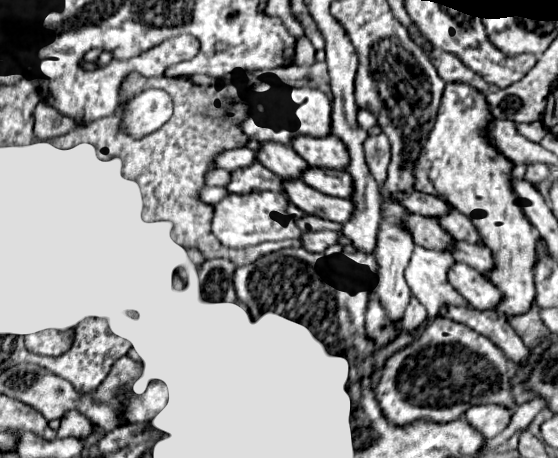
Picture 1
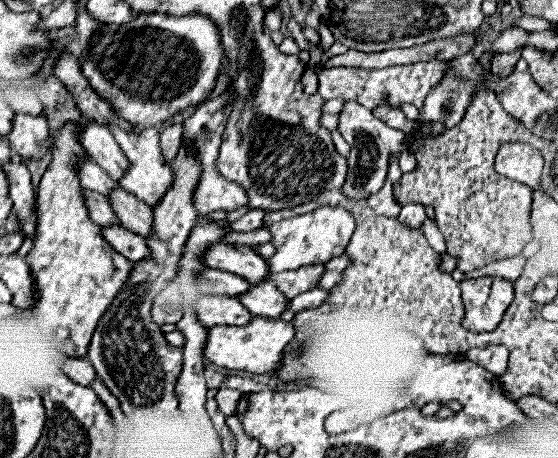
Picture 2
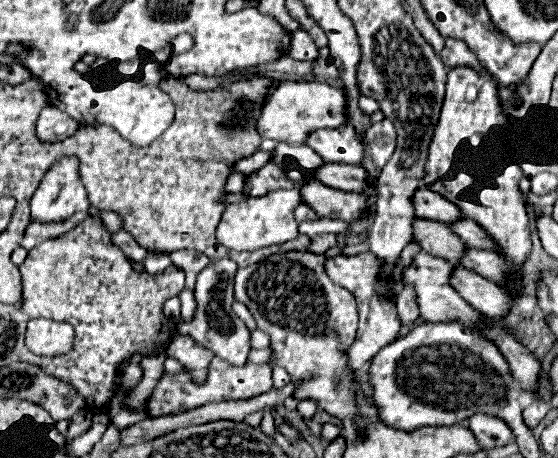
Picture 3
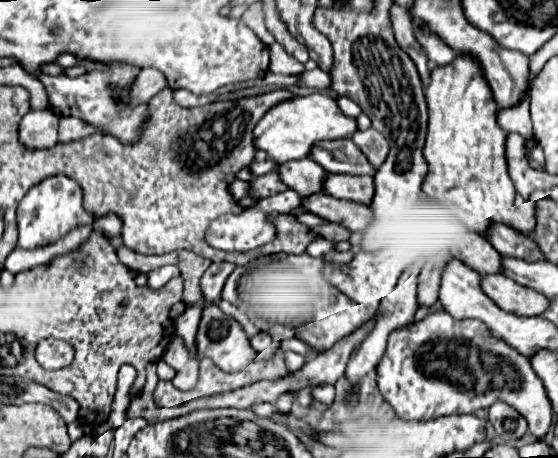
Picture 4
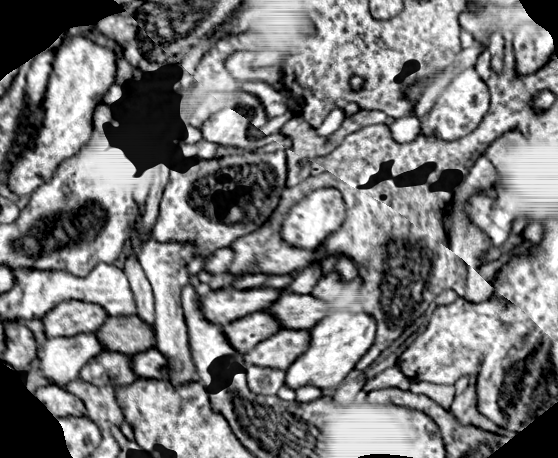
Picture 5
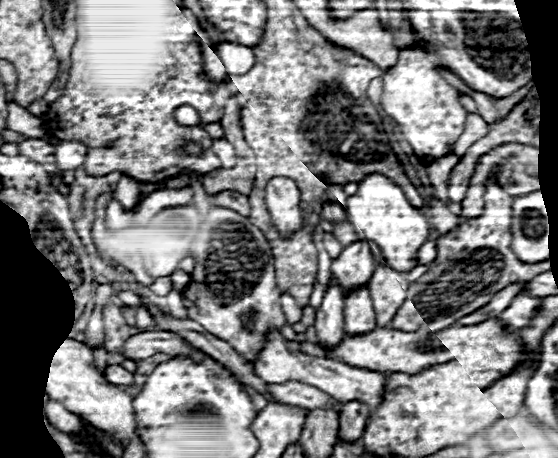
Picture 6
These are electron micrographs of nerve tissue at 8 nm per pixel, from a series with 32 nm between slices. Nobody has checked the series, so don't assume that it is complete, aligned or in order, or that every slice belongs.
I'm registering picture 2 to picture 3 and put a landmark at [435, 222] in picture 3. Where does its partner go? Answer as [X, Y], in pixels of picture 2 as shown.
[124, 225]

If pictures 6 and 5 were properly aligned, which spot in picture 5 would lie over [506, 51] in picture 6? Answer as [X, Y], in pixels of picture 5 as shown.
[527, 396]

